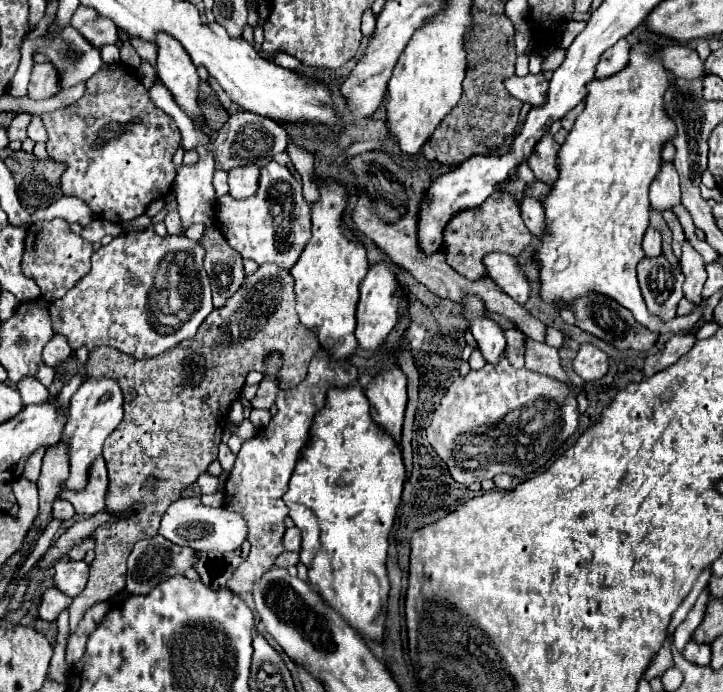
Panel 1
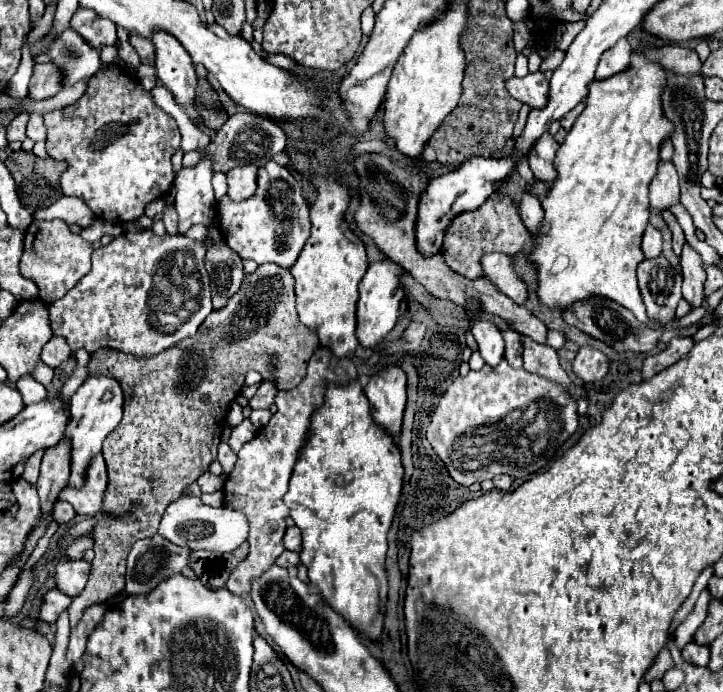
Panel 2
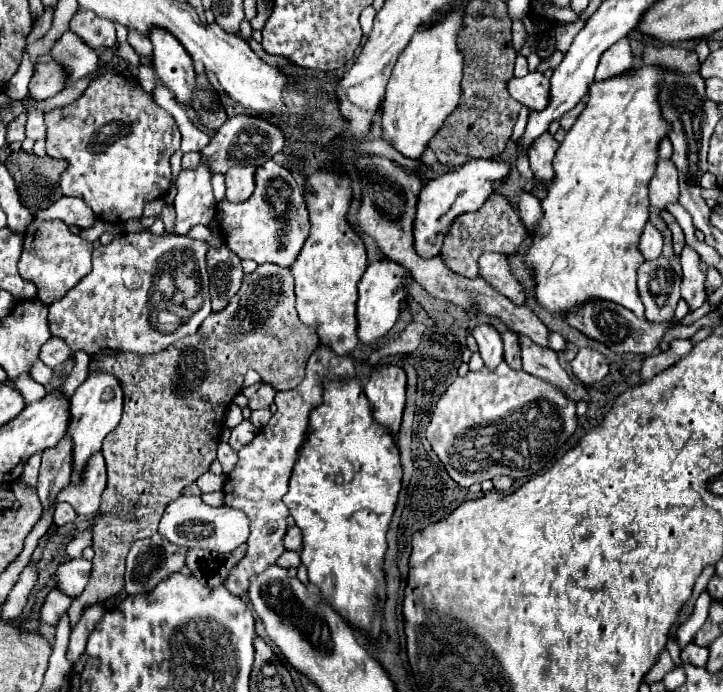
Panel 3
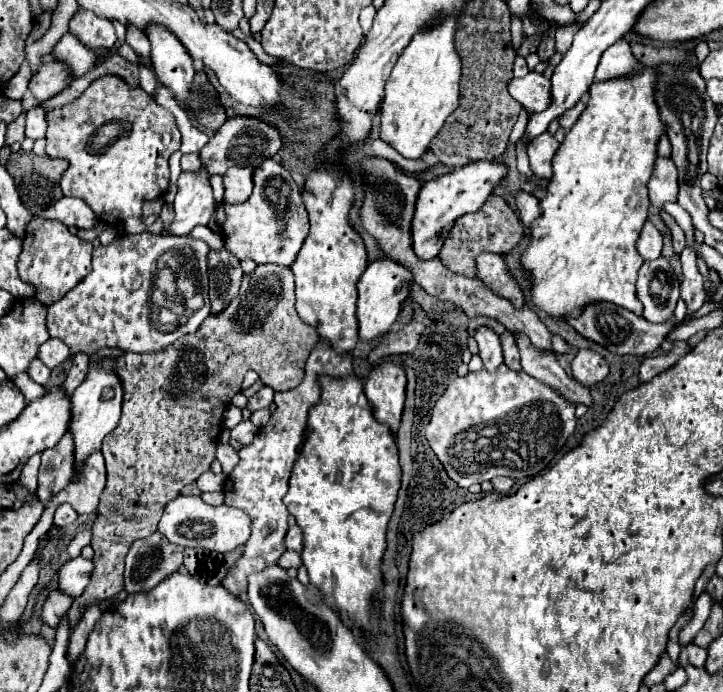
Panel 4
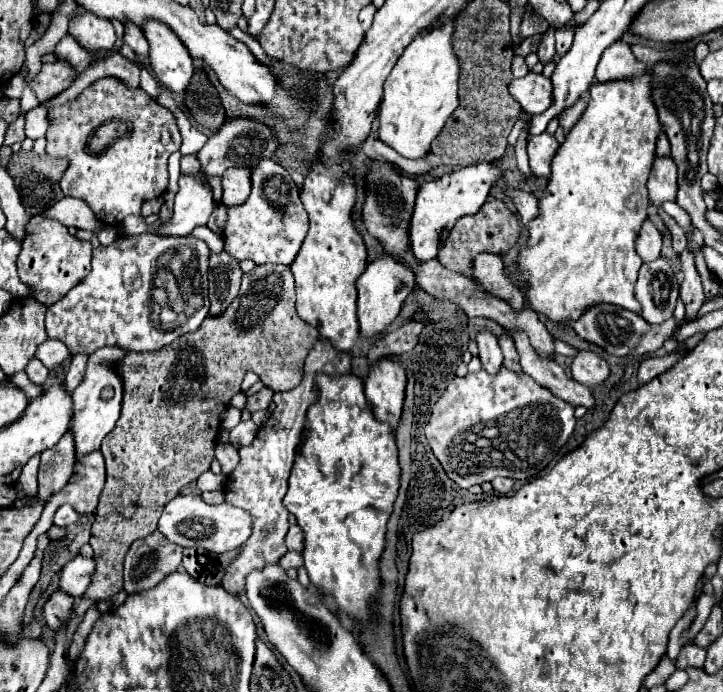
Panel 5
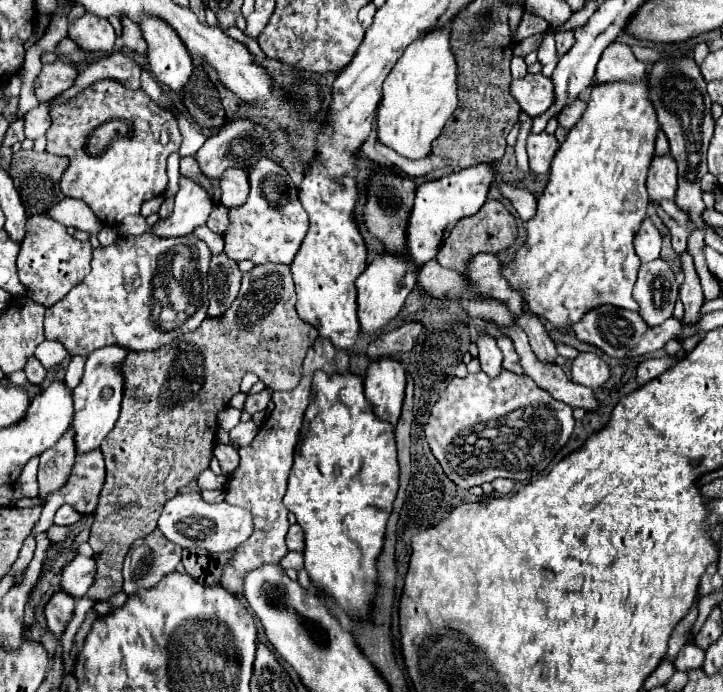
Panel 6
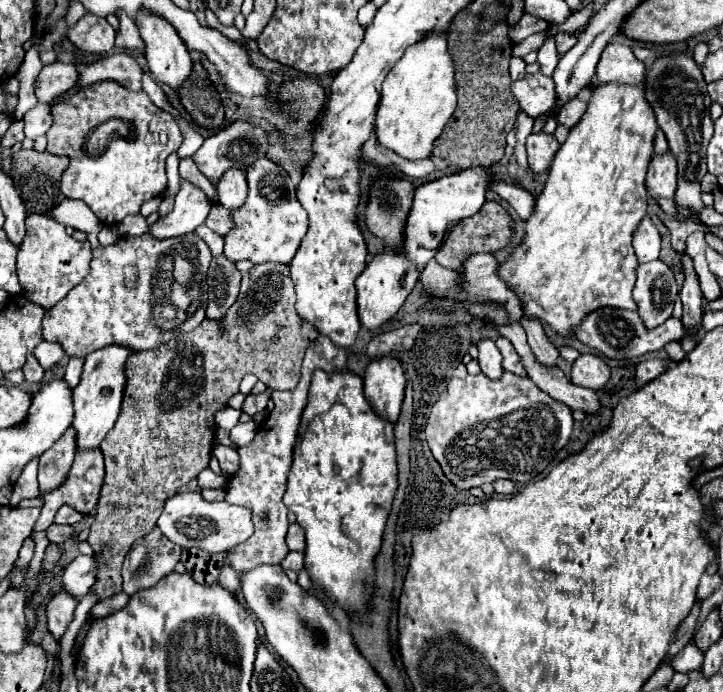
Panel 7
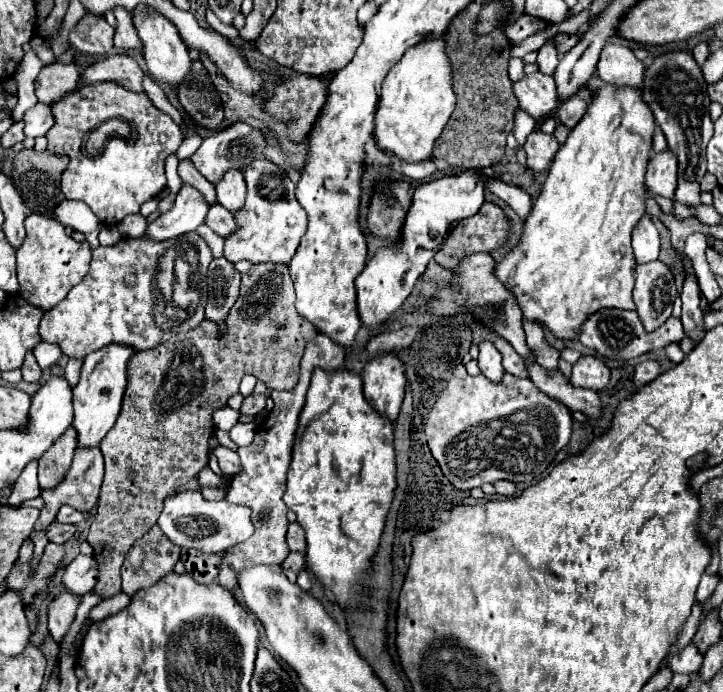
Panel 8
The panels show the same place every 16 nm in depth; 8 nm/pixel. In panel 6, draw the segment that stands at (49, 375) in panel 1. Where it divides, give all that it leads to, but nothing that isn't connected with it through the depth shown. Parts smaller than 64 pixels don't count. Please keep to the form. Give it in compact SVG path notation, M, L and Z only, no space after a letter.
M30 356L28 358L28 364L24 366L24 374L26 374L26 380L28 382L42 384L44 382L44 376L46 376L46 368L34 356Z

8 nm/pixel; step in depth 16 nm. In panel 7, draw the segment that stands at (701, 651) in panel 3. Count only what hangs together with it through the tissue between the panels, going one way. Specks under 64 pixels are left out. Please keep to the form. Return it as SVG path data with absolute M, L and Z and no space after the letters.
M688 644L684 650L680 650L676 656L670 658L670 666L674 668L674 672L692 672L692 670L700 670L700 664L704 660L704 654L694 646L694 644Z

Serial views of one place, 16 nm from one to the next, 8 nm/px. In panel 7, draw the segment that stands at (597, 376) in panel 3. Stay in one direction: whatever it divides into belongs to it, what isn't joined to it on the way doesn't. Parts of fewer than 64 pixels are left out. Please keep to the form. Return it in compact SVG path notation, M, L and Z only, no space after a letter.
M582 354L572 366L570 382L576 386L600 390L606 386L608 378L610 378L610 368L602 358L594 354Z

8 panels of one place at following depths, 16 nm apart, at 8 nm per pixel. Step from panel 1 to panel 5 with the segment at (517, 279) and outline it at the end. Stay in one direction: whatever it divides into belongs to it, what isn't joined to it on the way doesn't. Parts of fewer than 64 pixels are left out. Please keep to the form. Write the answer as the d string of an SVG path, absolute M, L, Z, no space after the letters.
M478 254L472 260L472 276L474 282L478 282L480 290L506 300L512 310L520 312L524 308L524 298L520 296L518 288L512 288L508 284L508 278L504 276L504 262L498 254Z

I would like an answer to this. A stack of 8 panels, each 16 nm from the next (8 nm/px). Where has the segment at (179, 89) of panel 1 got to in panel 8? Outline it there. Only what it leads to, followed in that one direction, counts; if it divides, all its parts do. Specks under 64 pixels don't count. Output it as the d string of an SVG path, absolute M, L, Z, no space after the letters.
M136 8L136 12L132 14L132 24L142 42L142 56L146 60L150 76L156 82L166 82L172 88L176 88L182 82L182 78L190 72L192 60L188 56L188 48L186 48L184 40L180 40L180 34L176 32L174 24L166 16L152 12L152 8Z

